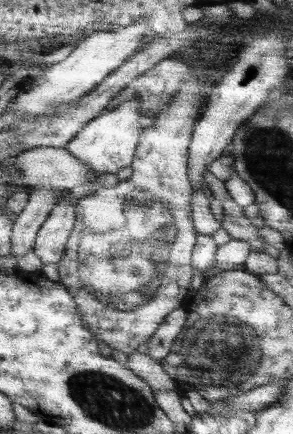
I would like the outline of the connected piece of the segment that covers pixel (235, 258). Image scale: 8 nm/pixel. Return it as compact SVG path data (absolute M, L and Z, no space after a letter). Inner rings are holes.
M230 240L218 248L214 248L214 262L210 268L206 268L204 278L214 278L220 272L228 272L228 270L244 270L244 262L250 254L250 246L248 242L242 240Z

